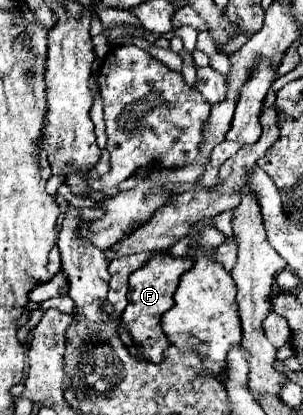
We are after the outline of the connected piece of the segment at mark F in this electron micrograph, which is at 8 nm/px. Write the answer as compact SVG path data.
M155 255L149 265L143 265L129 277L129 305L121 315L119 335L125 347L131 351L131 355L137 355L137 347L141 351L143 359L149 359L153 363L163 361L165 349L171 345L161 329L161 315L173 307L173 293L179 285L181 273L189 271L193 265L193 259L187 257L171 257L171 255Z

